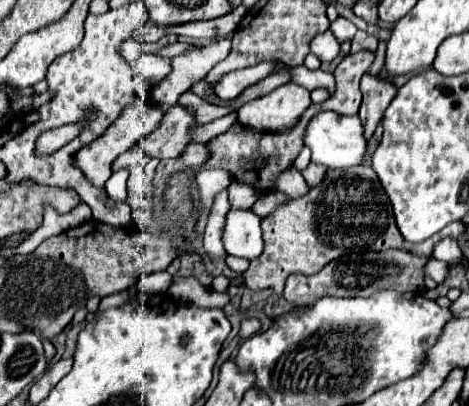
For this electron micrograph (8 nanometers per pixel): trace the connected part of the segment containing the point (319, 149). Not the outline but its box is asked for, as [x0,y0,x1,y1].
[304,111,366,169]

